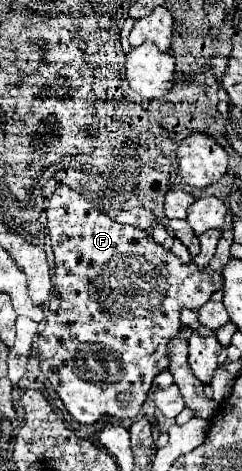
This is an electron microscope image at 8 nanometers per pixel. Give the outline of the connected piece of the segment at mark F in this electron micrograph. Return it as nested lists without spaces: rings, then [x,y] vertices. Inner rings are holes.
[[[76,180],[76,184],[60,184],[60,188],[56,188],[56,192],[52,192],[52,204],[48,204],[48,230],[50,230],[50,244],[52,244],[52,250],[54,250],[54,260],[52,260],[52,296],[48,296],[48,300],[44,302],[44,316],[46,316],[46,322],[44,322],[44,328],[38,332],[38,340],[36,340],[36,356],[40,360],[40,370],[46,374],[46,378],[50,380],[52,388],[56,390],[56,394],[82,394],[84,396],[78,396],[78,398],[62,398],[60,400],[64,402],[68,414],[80,422],[80,424],[96,424],[96,422],[106,422],[106,420],[126,420],[126,418],[136,418],[144,400],[146,400],[146,394],[152,386],[152,380],[162,374],[164,370],[168,370],[168,342],[174,340],[182,328],[182,322],[180,322],[180,312],[184,308],[188,310],[196,310],[200,308],[202,304],[206,304],[210,300],[210,296],[222,288],[222,276],[216,274],[214,270],[210,268],[204,268],[200,270],[194,262],[190,264],[182,264],[172,252],[164,250],[160,244],[154,242],[152,238],[152,228],[156,224],[156,216],[146,216],[146,212],[142,212],[142,208],[138,208],[138,204],[132,204],[130,202],[106,202],[106,194],[84,194],[80,196],[78,192],[80,188],[80,180]],[[94,386],[100,388],[100,394],[104,394],[104,398],[92,398],[94,396]]]

